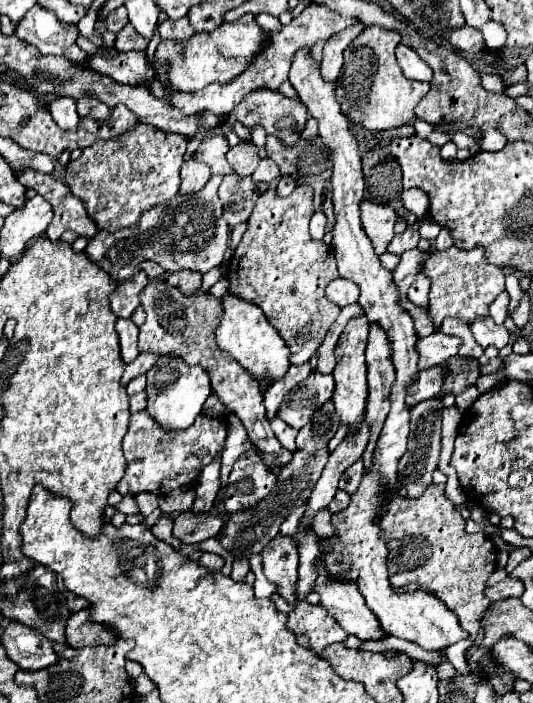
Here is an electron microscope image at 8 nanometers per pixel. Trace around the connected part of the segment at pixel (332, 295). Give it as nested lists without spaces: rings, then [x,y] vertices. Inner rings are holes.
[[[336,278],[326,286],[326,298],[344,308],[358,302],[358,286],[354,286],[354,282],[346,282],[344,278]]]

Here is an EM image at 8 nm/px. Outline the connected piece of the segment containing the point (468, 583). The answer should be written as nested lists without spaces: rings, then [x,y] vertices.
[[[430,484],[420,498],[388,498],[378,506],[376,524],[380,530],[394,530],[394,538],[386,540],[390,584],[394,588],[416,584],[420,590],[434,594],[458,616],[460,626],[470,634],[466,642],[456,642],[444,650],[448,662],[458,672],[466,674],[468,664],[464,660],[464,650],[472,646],[480,620],[490,606],[490,600],[484,596],[484,588],[486,580],[496,570],[494,544],[484,534],[464,532],[464,518],[454,504],[444,498],[444,484]]]

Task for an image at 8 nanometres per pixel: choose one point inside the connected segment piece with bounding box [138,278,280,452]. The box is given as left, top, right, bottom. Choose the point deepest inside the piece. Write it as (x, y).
(177, 325)

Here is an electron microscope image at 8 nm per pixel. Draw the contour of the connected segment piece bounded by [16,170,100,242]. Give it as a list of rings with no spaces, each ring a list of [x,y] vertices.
[[[16,170],[16,178],[26,188],[34,188],[42,198],[50,202],[54,210],[54,220],[46,228],[46,236],[52,242],[56,242],[64,230],[72,230],[88,240],[100,232],[96,222],[88,216],[84,202],[72,196],[70,188],[64,182],[52,178],[52,174],[42,174],[36,170]]]

